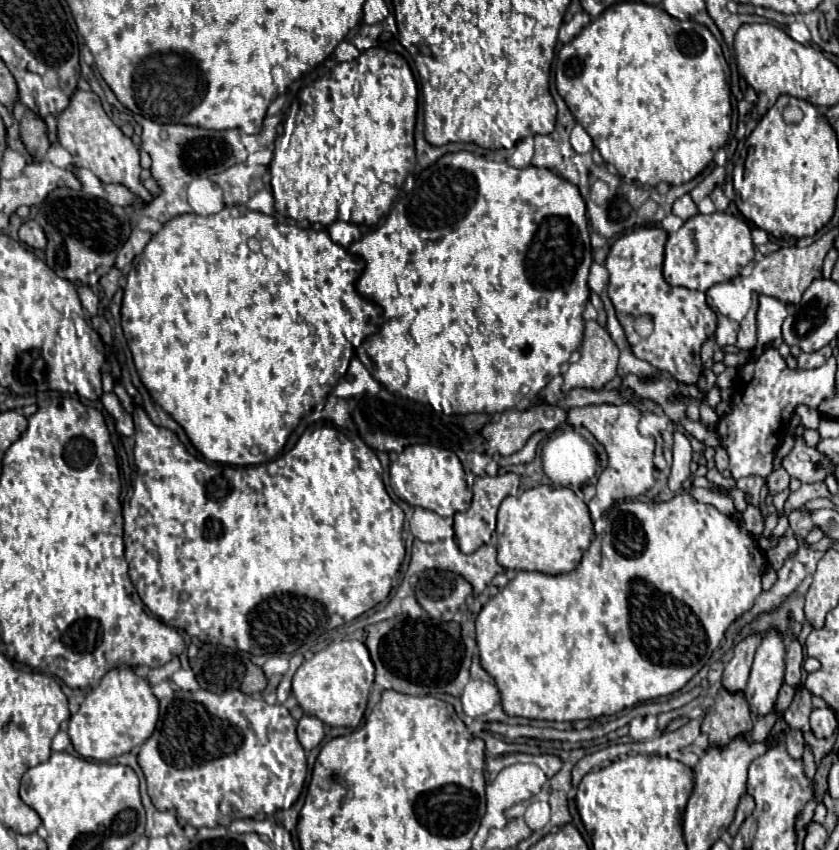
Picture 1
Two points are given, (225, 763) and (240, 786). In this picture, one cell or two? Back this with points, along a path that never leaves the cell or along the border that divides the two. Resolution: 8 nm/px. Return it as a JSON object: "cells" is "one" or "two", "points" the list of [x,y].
{"cells":"one","points":[[229,776]]}

